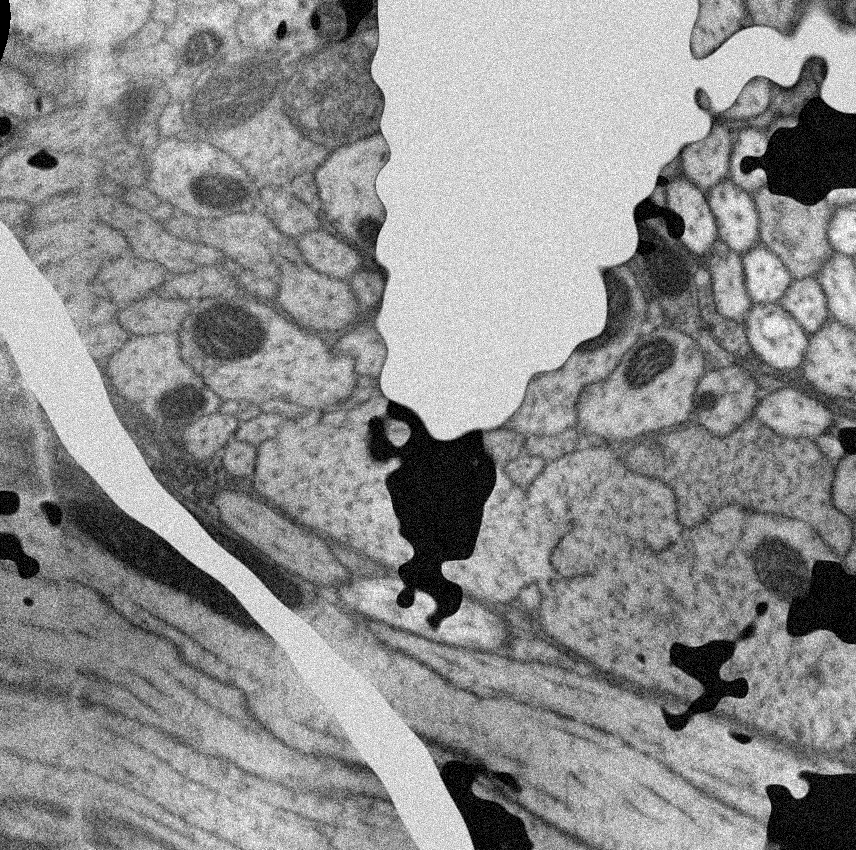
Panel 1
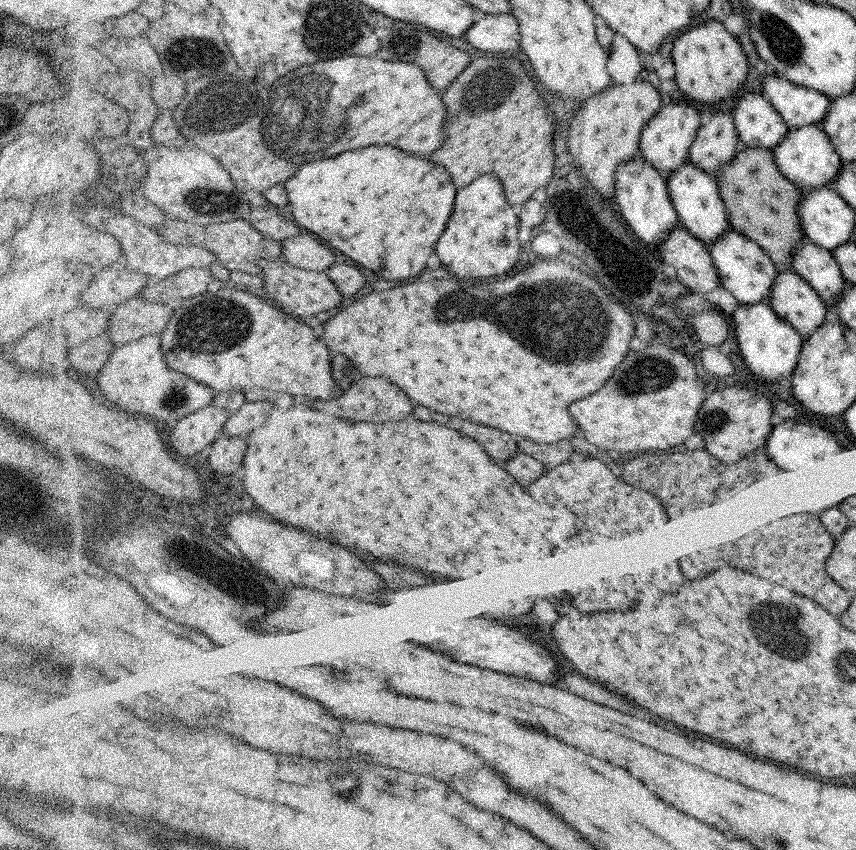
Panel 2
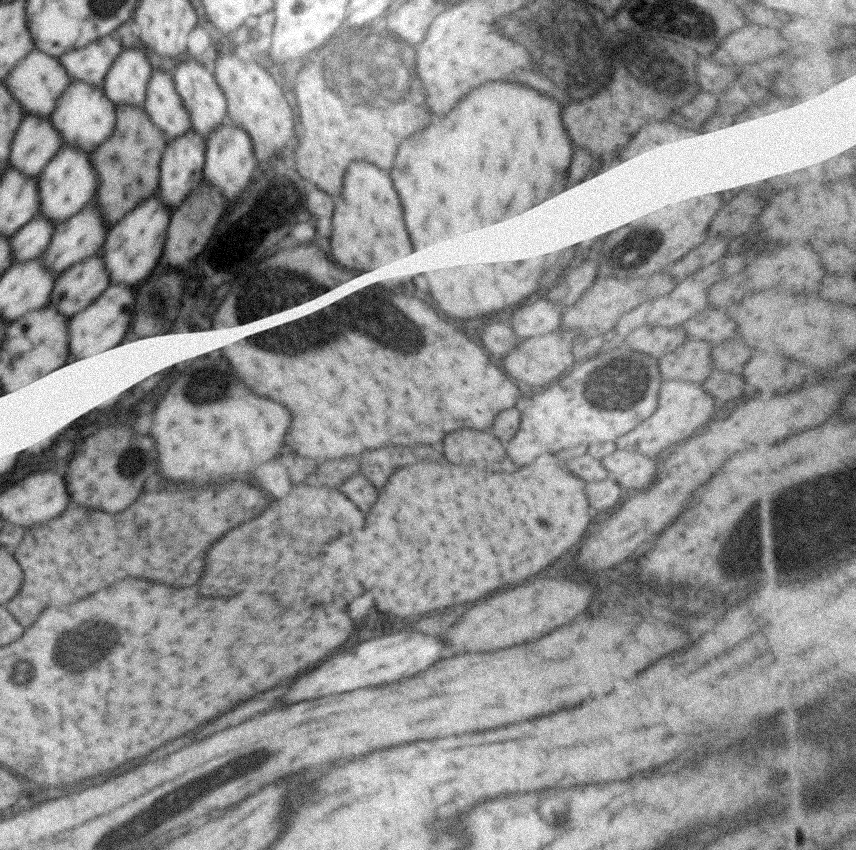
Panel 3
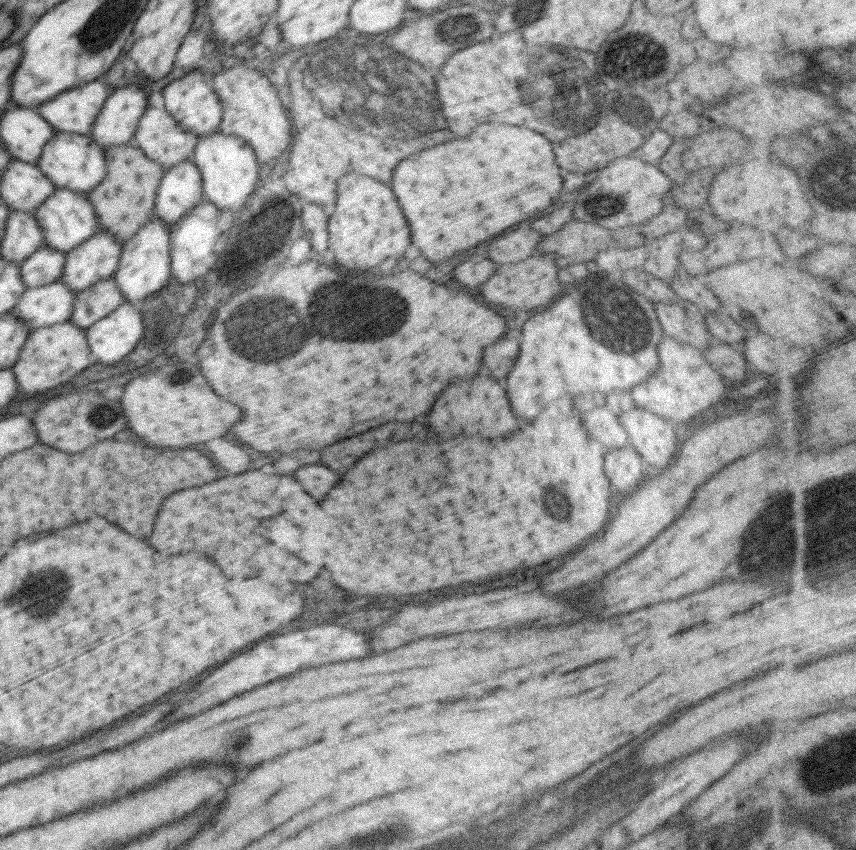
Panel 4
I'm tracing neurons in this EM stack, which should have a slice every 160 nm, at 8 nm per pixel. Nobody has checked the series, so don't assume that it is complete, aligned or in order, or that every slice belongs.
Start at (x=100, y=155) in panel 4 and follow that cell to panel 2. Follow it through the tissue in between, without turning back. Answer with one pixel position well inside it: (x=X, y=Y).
(x=807, y=159)

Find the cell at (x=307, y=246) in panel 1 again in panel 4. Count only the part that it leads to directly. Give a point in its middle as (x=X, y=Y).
(x=517, y=245)

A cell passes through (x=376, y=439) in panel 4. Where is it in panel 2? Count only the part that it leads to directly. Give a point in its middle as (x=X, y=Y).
(x=498, y=445)

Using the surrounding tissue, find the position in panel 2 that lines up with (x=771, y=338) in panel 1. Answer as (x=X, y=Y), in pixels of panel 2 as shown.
(x=771, y=356)

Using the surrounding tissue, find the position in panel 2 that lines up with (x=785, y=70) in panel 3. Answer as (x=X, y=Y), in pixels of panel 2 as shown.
(x=110, y=78)

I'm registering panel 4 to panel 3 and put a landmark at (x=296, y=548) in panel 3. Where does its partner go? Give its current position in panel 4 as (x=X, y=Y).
(x=243, y=521)

